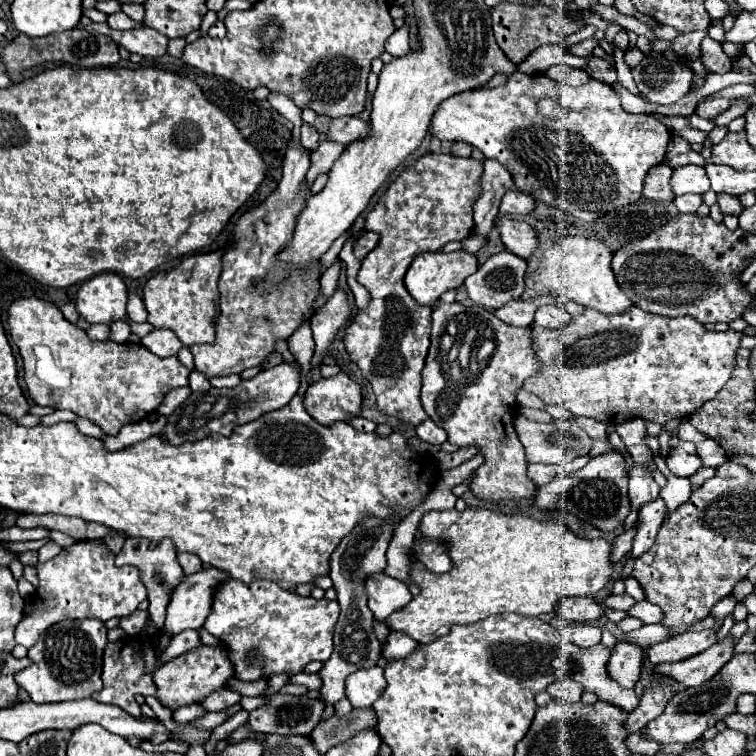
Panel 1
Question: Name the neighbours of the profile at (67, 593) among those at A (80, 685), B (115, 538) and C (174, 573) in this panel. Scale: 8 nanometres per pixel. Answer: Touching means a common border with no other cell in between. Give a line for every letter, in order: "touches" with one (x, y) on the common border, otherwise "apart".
A: touches (66, 620)
B: touches (109, 548)
C: touches (138, 571)

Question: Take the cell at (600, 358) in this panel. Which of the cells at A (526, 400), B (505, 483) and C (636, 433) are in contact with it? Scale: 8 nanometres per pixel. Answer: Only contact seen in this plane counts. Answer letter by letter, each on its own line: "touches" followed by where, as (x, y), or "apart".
A: touches (535, 395)
B: touches (536, 358)
C: touches (633, 419)

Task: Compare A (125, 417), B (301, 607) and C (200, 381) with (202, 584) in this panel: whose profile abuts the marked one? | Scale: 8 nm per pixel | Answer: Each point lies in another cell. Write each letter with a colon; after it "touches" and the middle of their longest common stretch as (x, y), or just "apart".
A: apart
B: touches (211, 600)
C: apart

